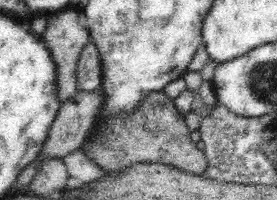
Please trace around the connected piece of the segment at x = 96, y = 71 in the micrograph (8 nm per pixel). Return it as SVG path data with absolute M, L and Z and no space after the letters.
M85 44L76 67L77 87L79 91L92 92L100 89L103 82L103 66L95 44Z

